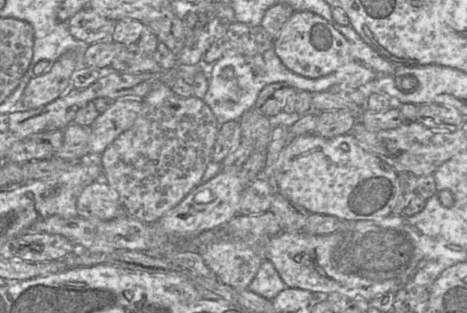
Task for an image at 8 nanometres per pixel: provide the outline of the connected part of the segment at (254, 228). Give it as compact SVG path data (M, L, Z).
M268 210L259 215L237 215L219 230L219 238L198 251L219 281L237 291L248 289L261 264L266 260L271 239L282 232L276 216Z

